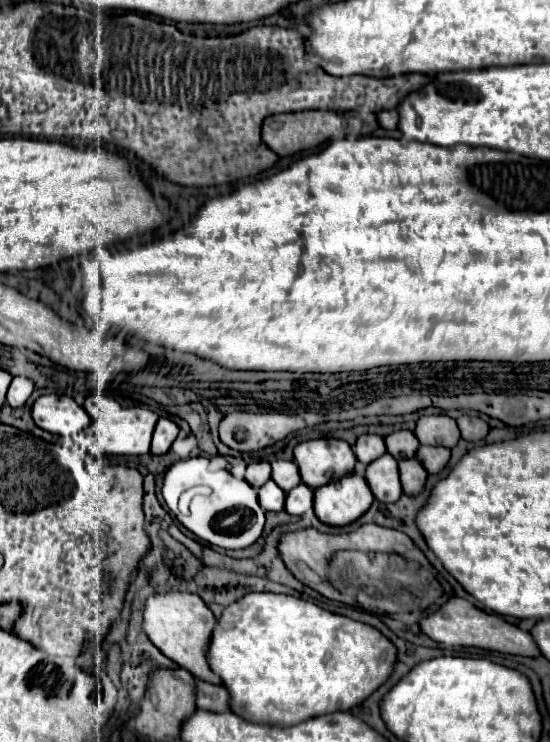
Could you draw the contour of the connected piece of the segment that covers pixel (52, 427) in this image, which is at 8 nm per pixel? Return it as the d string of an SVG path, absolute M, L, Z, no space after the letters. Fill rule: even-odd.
M59 394L37 398L31 408L31 416L39 428L59 436L77 434L91 422L89 414L73 398Z

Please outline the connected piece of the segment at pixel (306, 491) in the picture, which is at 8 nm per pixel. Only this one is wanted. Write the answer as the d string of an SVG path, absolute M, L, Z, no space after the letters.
M299 484L293 488L293 492L287 494L285 500L285 510L293 516L303 516L307 510L313 508L313 490L305 484Z

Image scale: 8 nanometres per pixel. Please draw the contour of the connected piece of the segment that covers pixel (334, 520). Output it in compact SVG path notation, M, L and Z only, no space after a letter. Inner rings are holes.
M357 474L343 476L315 490L315 514L323 524L347 526L361 518L373 502L365 478Z

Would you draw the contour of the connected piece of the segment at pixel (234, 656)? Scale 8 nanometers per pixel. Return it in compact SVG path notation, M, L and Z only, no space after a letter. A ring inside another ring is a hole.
M251 592L227 606L209 644L209 664L231 694L231 710L245 720L267 726L295 726L307 718L351 710L389 680L395 662L397 648L377 628L285 594Z

